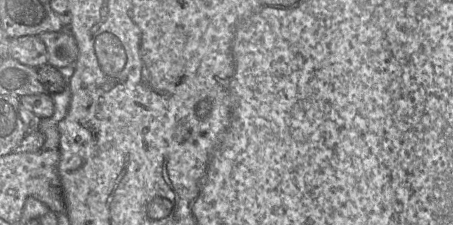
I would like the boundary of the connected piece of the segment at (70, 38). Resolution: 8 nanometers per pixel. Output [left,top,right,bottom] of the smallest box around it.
[38,27,79,69]

